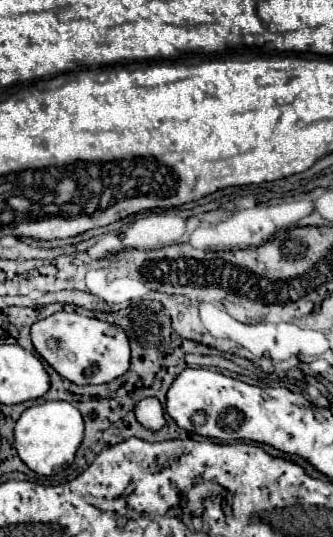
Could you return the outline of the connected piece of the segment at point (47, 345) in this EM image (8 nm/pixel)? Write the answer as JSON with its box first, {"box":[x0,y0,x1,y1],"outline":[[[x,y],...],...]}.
{"box":[31,312,129,384],"outline":[[[55,312],[31,326],[31,342],[35,350],[49,362],[49,366],[73,384],[105,384],[129,370],[129,340],[125,332],[115,326],[81,314]]]}

